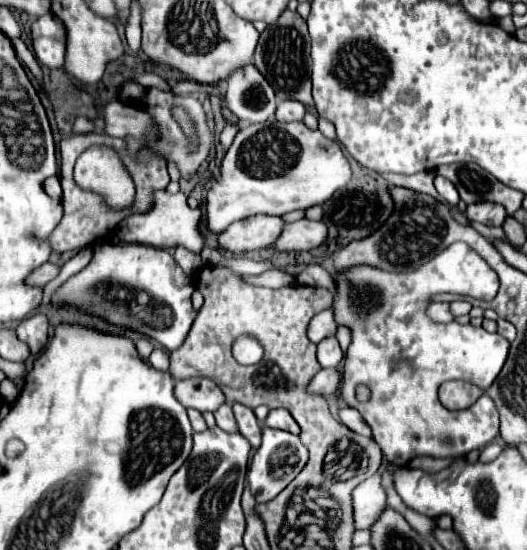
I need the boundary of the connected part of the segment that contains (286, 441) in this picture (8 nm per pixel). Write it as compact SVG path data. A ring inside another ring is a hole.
M264 425L262 443L252 457L252 465L250 465L250 473L248 473L248 487L250 487L256 503L272 501L302 471L306 461L308 461L308 449L300 443L298 435L292 435L292 433L280 431L280 429L270 429Z

